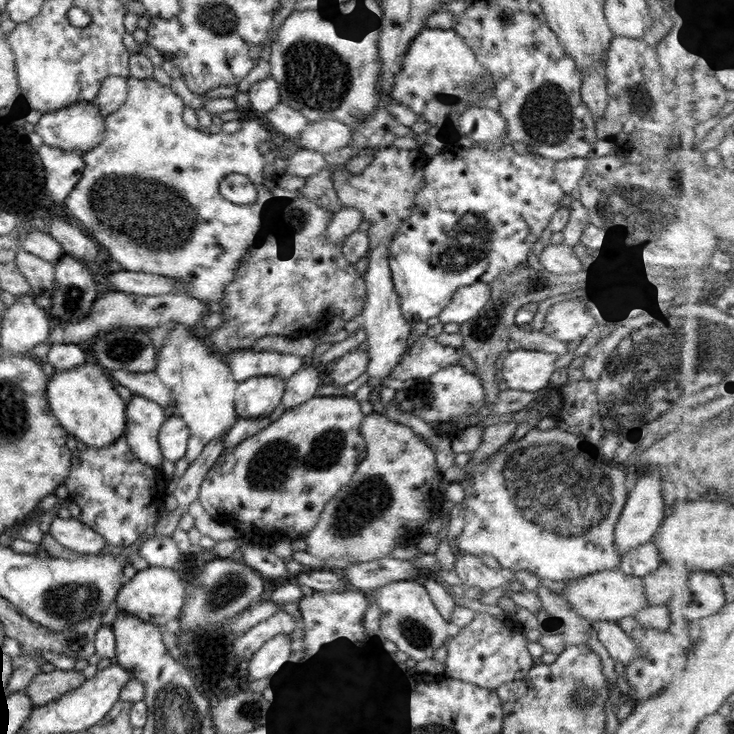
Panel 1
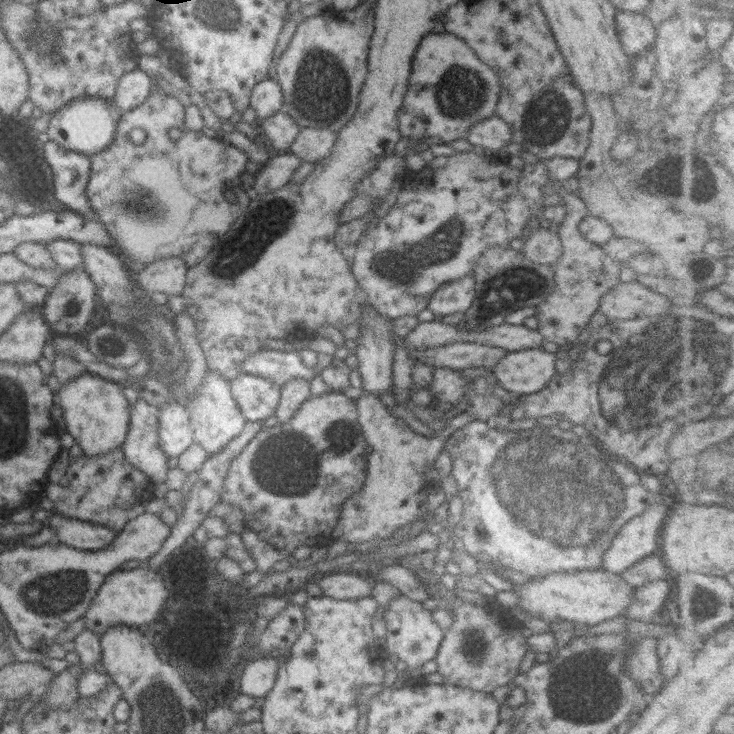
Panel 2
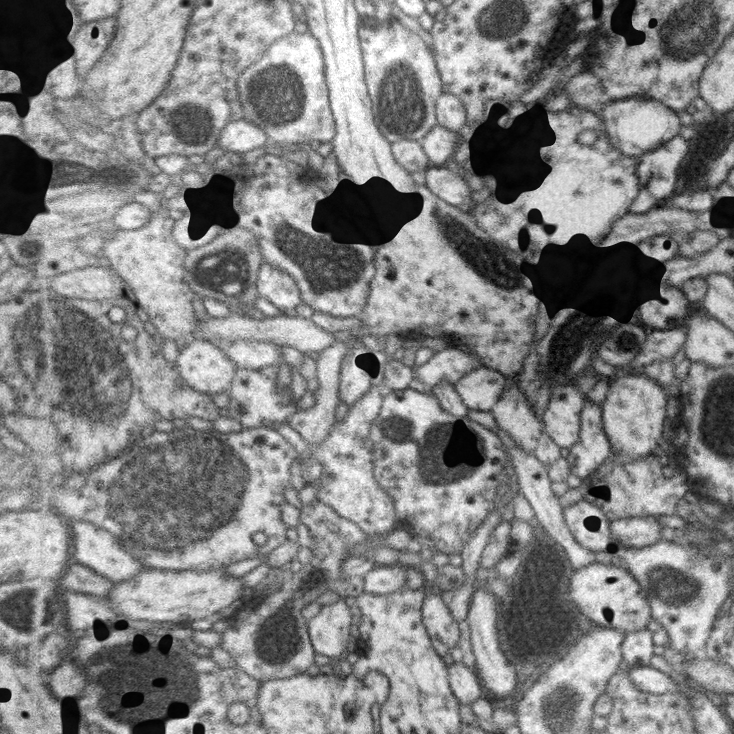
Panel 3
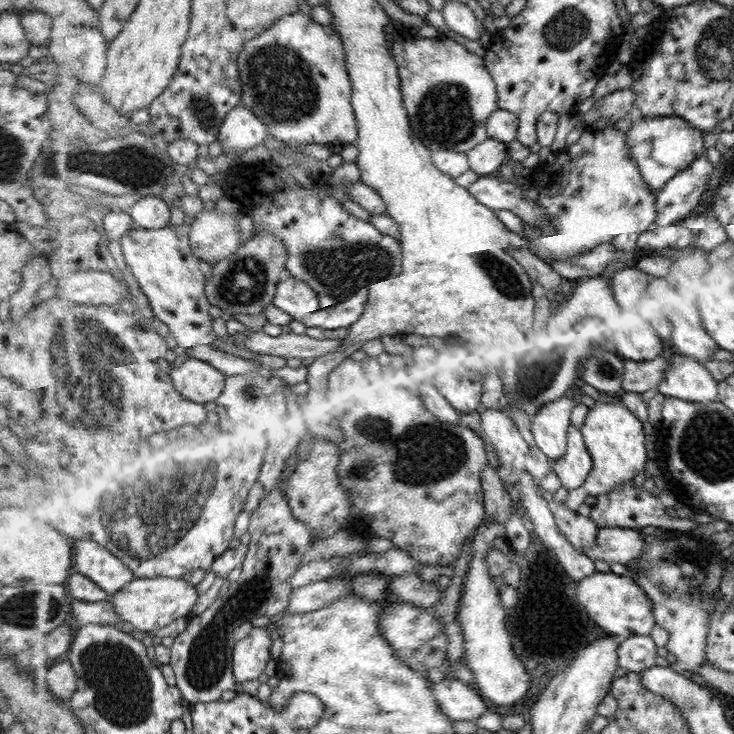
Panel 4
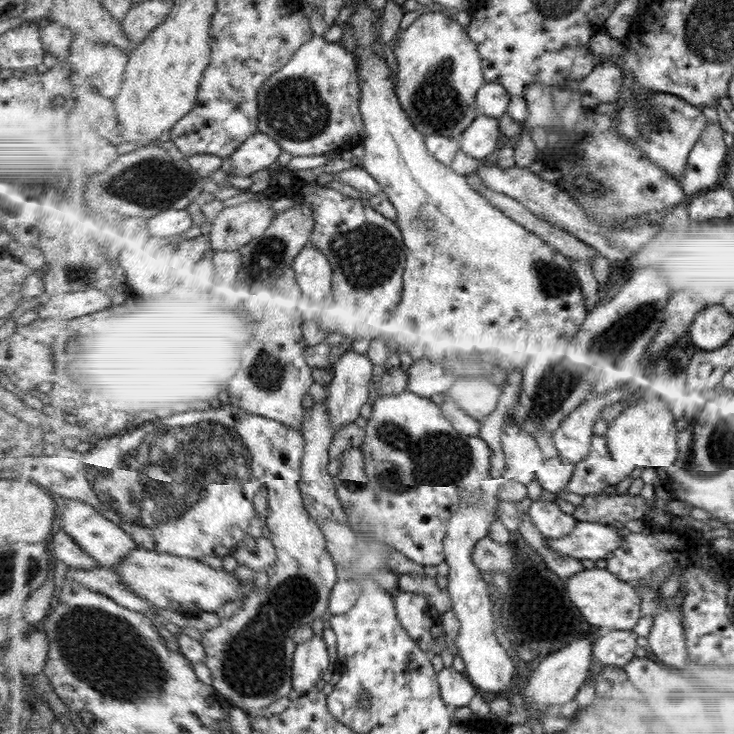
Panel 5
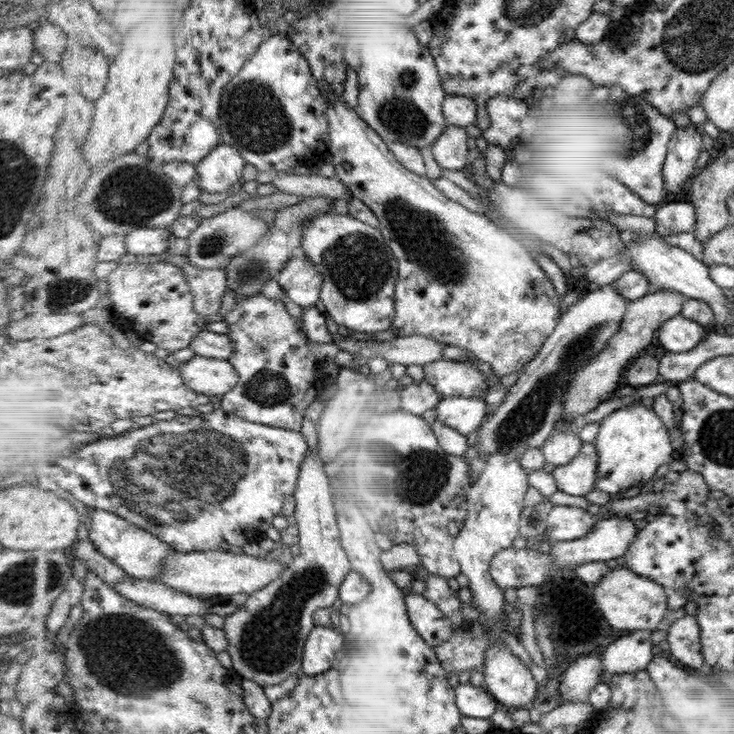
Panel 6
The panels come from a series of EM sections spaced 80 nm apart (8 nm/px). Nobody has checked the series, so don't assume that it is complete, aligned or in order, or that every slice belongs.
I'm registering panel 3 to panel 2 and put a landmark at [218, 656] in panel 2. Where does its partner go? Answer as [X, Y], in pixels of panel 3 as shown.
[501, 656]

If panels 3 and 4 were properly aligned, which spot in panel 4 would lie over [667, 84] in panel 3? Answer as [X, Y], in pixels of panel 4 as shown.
[703, 102]

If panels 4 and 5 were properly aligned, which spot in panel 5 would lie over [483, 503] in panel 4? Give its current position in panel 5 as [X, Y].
[461, 505]

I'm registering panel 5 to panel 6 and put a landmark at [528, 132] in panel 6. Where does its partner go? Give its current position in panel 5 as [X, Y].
[559, 121]

